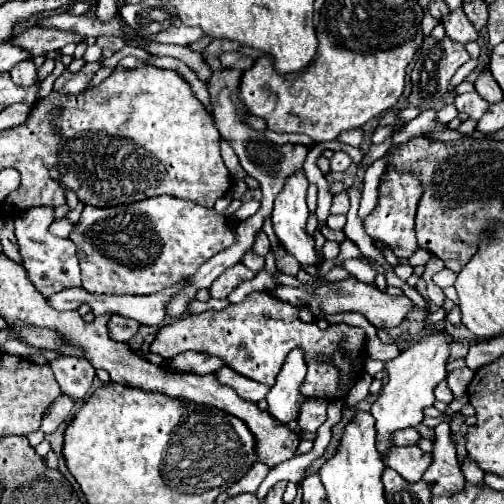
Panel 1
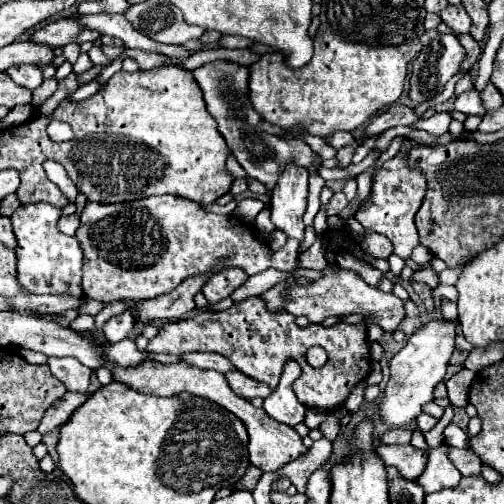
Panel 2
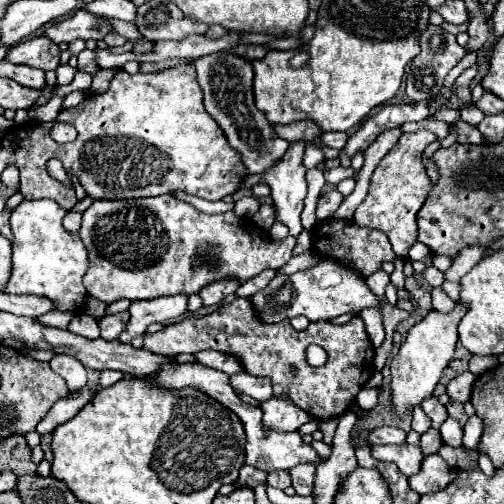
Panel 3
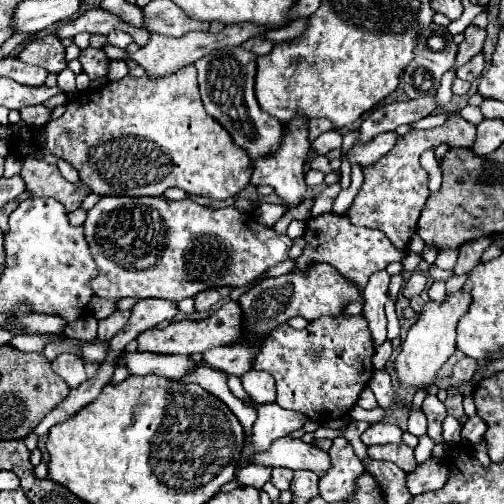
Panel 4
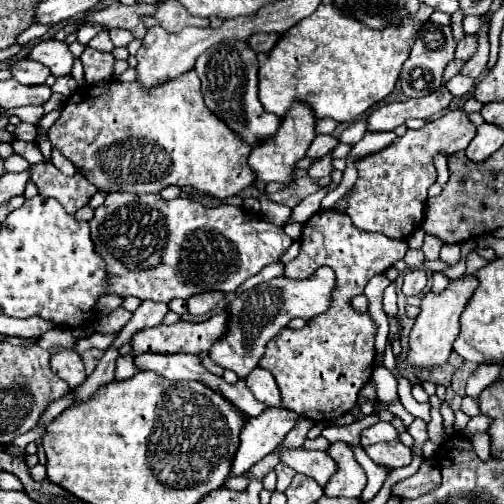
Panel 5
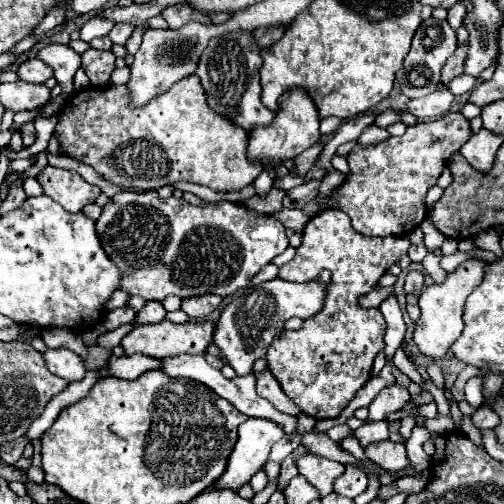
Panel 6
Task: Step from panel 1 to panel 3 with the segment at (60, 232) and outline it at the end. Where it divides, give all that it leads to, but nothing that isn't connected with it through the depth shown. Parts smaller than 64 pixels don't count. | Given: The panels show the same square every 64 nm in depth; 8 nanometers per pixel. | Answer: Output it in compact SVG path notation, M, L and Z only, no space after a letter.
M68 212L66 216L64 216L64 228L68 230L68 232L78 232L78 228L80 228L80 220L82 220L82 214L78 214L78 212Z

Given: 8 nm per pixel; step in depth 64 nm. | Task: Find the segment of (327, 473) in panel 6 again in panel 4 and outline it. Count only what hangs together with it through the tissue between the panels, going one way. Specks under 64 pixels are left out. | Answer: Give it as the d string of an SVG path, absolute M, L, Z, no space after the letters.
M292 436L276 438L270 448L252 456L252 464L264 464L270 468L292 468L292 470L312 470L318 476L330 468L330 456L316 448L314 444L306 444Z

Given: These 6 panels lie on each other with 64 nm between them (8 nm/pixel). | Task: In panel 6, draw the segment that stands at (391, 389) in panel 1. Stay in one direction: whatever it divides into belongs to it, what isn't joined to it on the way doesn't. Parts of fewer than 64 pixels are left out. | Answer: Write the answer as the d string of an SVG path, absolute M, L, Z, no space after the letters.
M466 260L462 262L454 272L448 274L444 284L430 284L422 290L418 306L422 310L420 318L416 320L414 330L414 342L418 346L418 352L432 360L440 360L450 350L452 342L460 336L464 324L462 324L462 310L464 302L470 296L470 292L482 282L484 278L484 262L482 260Z

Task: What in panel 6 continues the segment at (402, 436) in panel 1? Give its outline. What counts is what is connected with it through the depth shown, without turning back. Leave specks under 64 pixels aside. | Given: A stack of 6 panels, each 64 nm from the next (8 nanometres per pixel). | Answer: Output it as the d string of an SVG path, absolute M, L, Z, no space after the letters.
M382 420L382 422L366 422L366 424L362 424L360 428L354 430L354 436L360 442L360 446L366 448L368 444L388 440L390 438L390 424L386 420Z

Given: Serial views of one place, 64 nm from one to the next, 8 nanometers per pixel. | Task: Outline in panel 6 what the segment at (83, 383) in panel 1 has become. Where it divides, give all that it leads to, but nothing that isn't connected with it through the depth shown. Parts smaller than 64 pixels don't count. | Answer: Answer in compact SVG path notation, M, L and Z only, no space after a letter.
M20 335L17 339L29 342L36 350L42 350L46 356L46 366L52 374L68 380L68 382L78 382L86 376L84 370L84 362L78 354L66 350L66 348L58 348L58 350L50 350L44 346L44 342L40 337L26 338Z

